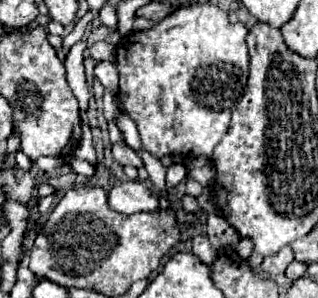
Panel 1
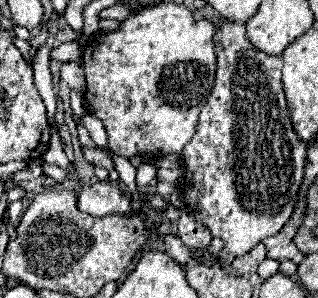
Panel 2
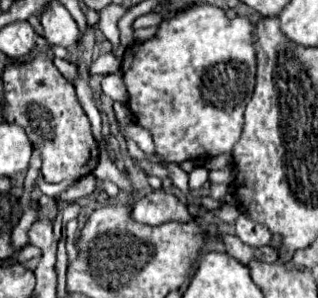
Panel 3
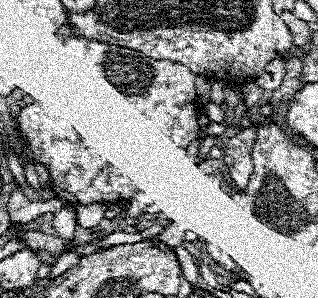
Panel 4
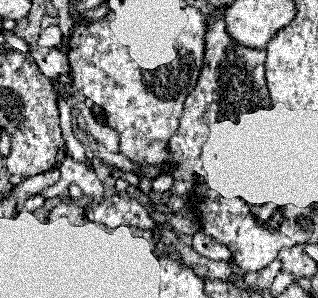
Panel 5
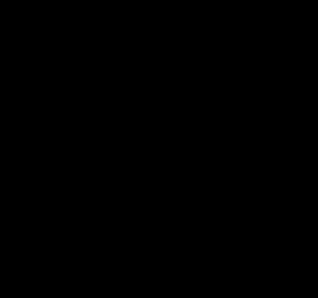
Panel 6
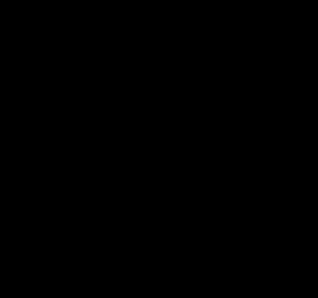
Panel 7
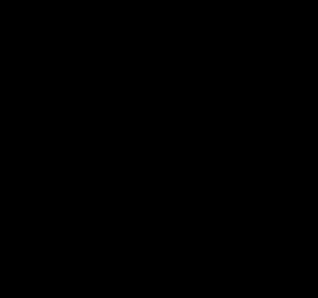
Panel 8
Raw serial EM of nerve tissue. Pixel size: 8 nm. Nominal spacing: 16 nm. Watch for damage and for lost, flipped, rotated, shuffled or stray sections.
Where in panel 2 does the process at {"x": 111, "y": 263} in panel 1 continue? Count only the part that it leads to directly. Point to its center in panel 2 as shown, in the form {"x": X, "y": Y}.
{"x": 57, "y": 248}

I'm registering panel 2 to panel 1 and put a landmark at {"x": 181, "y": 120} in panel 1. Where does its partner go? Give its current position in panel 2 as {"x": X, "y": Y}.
{"x": 149, "y": 120}

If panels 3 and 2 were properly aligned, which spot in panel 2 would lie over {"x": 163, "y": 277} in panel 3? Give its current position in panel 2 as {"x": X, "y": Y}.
{"x": 100, "y": 269}

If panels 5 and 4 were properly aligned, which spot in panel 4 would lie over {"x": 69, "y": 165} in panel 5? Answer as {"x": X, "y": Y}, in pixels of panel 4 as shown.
{"x": 170, "y": 238}

